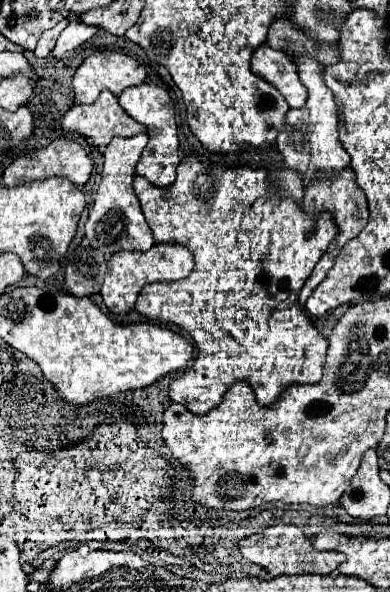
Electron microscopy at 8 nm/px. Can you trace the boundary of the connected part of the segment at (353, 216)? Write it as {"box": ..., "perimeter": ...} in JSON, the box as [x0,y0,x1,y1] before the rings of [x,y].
{"box":[303,168,369,252],"perimeter":[[[347,168],[337,178],[325,178],[325,180],[313,180],[305,188],[305,200],[303,210],[311,218],[319,218],[321,214],[329,214],[333,222],[337,224],[337,238],[335,238],[335,252],[339,252],[351,238],[355,238],[367,224],[369,212],[367,212],[367,198],[355,184],[355,174],[351,168]]]}

